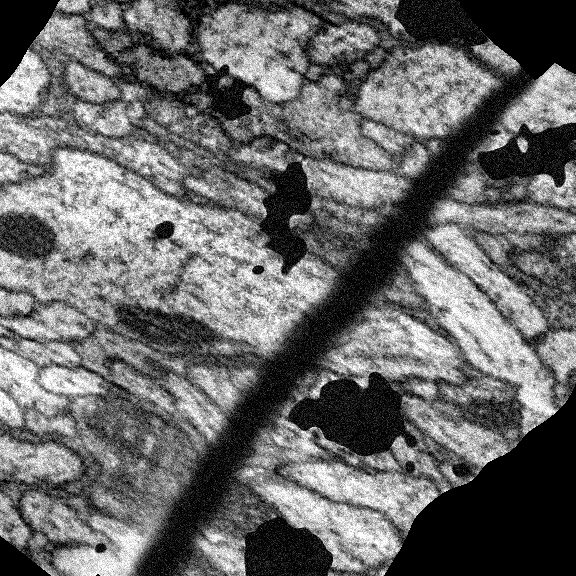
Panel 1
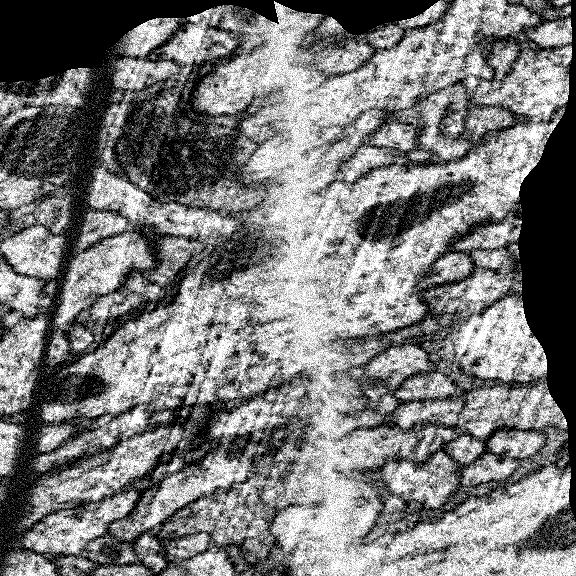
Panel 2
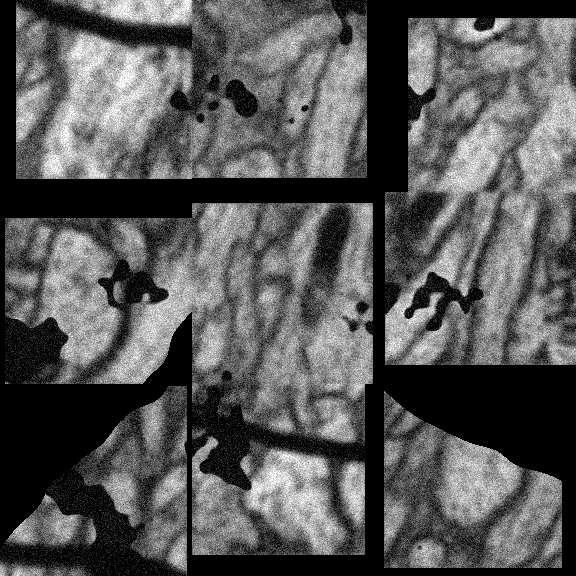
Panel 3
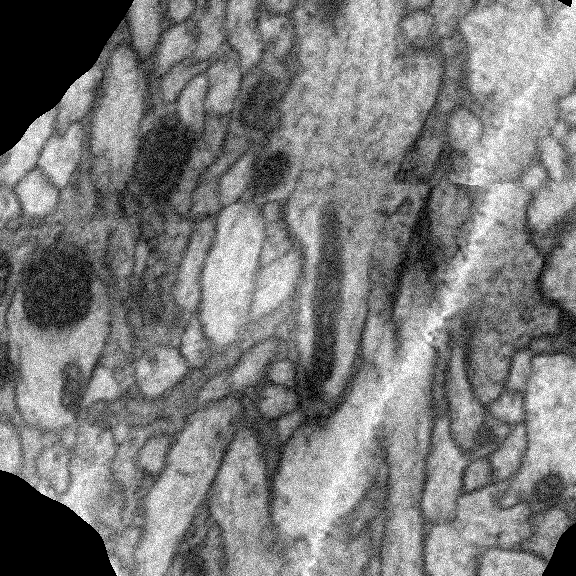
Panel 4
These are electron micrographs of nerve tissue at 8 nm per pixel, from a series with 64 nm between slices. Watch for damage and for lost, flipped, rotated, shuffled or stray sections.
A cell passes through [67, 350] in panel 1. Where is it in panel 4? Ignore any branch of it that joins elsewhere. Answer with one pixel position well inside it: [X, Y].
[225, 76]

